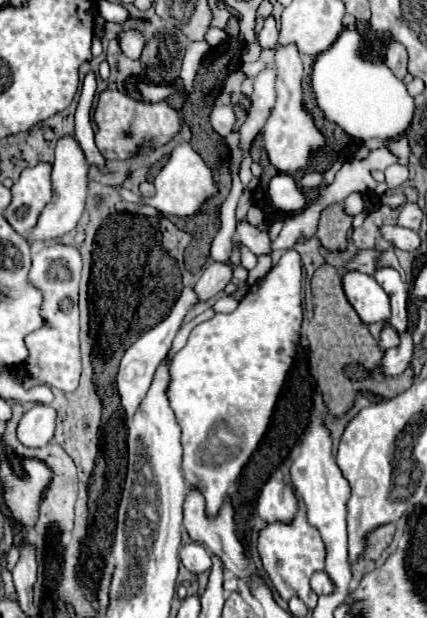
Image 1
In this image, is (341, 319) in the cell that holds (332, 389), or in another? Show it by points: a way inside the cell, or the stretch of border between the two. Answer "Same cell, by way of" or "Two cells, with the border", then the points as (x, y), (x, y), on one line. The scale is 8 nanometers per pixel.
Same cell, by way of (338, 355)

